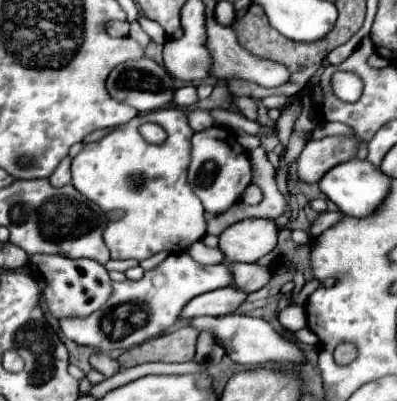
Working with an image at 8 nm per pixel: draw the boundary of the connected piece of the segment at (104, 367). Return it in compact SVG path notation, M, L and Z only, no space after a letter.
M93 354L93 356L89 358L89 362L91 362L91 366L93 366L97 372L101 372L105 378L111 378L113 374L117 374L117 372L121 370L119 360L109 358L107 354Z

